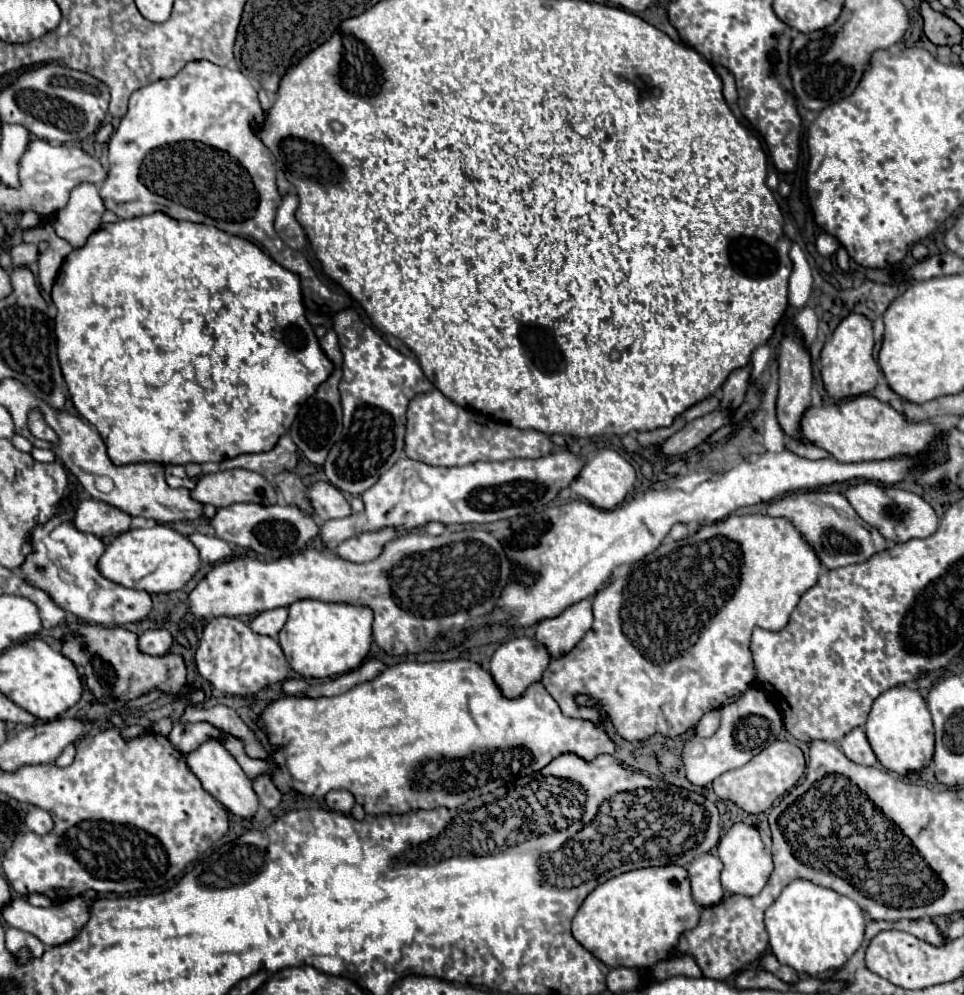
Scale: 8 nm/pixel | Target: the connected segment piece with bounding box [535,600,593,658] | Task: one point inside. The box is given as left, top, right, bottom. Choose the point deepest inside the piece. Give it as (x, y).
(558, 635)

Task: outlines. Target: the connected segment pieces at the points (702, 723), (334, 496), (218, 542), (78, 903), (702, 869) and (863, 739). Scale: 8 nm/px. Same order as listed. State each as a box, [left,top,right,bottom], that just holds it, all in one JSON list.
[[695,710,719,738],[309,482,353,520],[187,532,233,564],[3,898,89,946],[687,854,723,906],[841,728,879,766]]

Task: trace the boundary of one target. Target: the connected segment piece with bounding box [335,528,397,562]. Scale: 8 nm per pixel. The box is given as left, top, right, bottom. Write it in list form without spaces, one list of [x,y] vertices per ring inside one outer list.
[[[387,528],[375,534],[361,534],[357,538],[345,540],[337,546],[337,554],[341,554],[341,558],[349,560],[349,562],[369,562],[373,558],[377,558],[377,554],[381,554],[385,542],[391,542],[393,538],[397,538],[397,532]]]

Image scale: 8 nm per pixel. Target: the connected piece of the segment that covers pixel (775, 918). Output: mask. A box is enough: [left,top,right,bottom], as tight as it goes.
[765,878,865,976]

